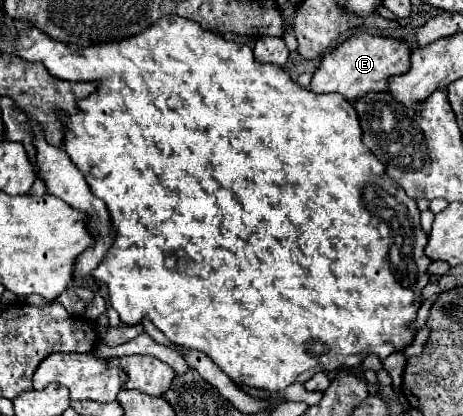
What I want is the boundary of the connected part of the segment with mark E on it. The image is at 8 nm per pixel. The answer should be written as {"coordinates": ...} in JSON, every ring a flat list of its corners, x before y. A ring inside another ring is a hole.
{"coordinates":[[352,35,348,41,326,53,312,77,312,93,342,93,348,101,356,101,364,95,386,91,386,79,406,73,410,67,410,49,404,41,382,39,380,35]]}

